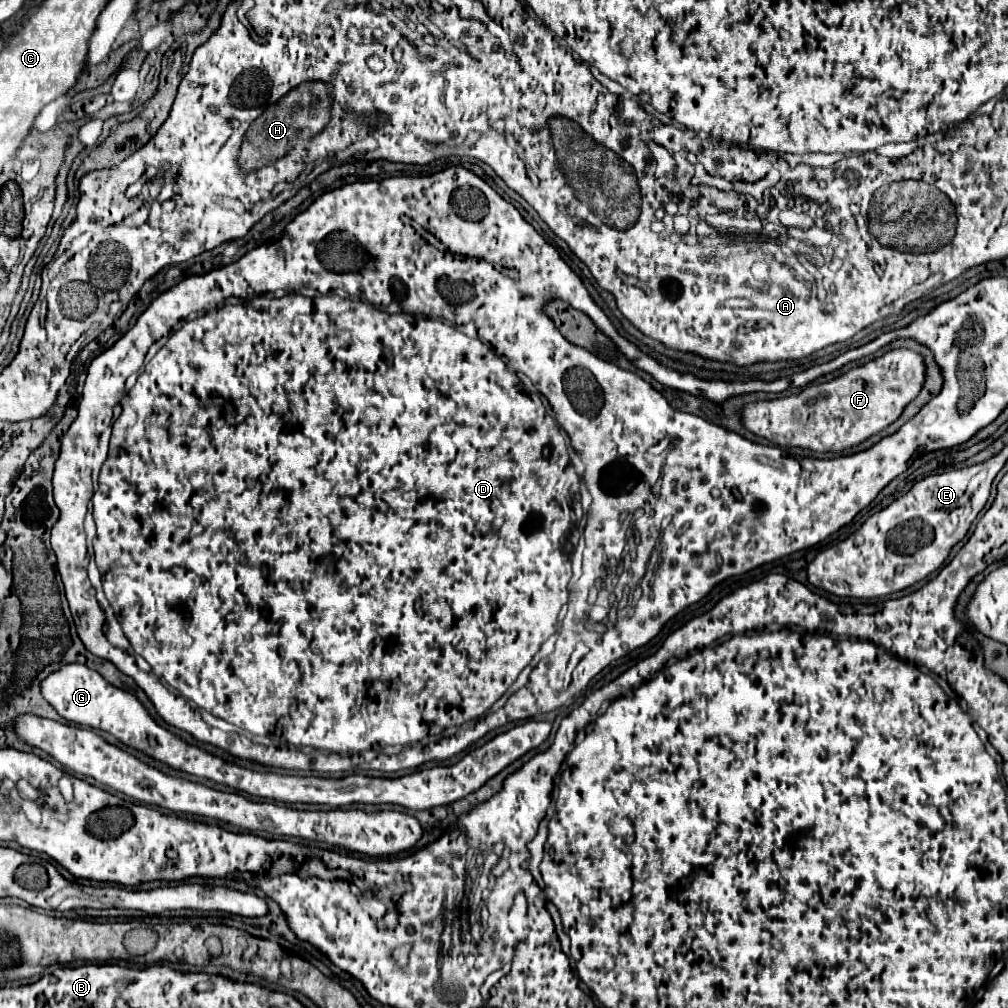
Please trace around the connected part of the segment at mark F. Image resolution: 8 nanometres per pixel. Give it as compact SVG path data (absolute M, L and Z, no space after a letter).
M891 349L885 355L881 355L877 359L871 359L869 363L865 363L861 367L855 367L855 369L847 371L845 375L841 375L833 381L805 387L797 395L777 397L773 401L759 401L759 403L747 405L741 413L741 417L743 417L743 425L749 431L773 441L779 447L789 447L791 445L791 447L811 449L811 451L817 451L817 453L839 453L847 447L859 445L861 441L869 439L877 431L891 425L901 415L905 405L911 403L919 395L923 383L925 383L925 361L923 361L923 357L915 351L911 351L911 349Z

